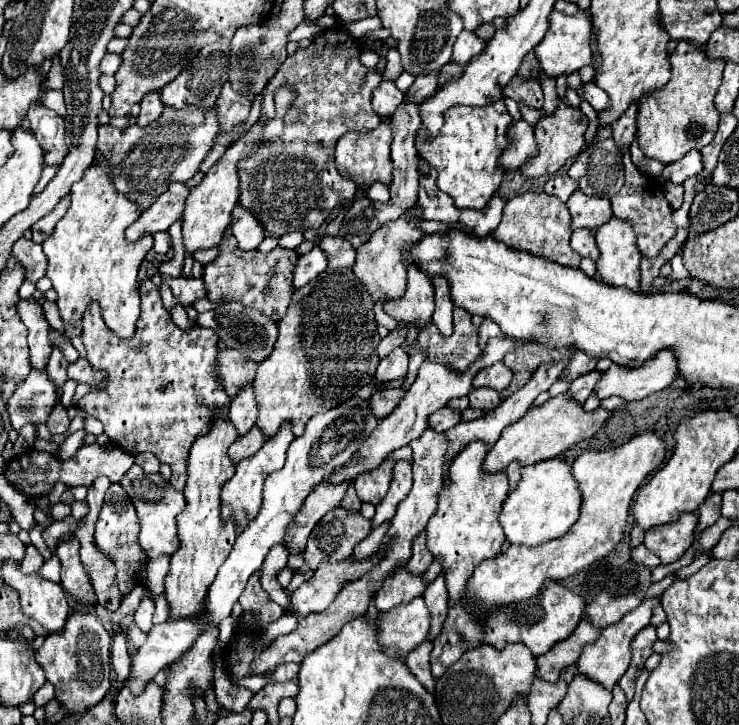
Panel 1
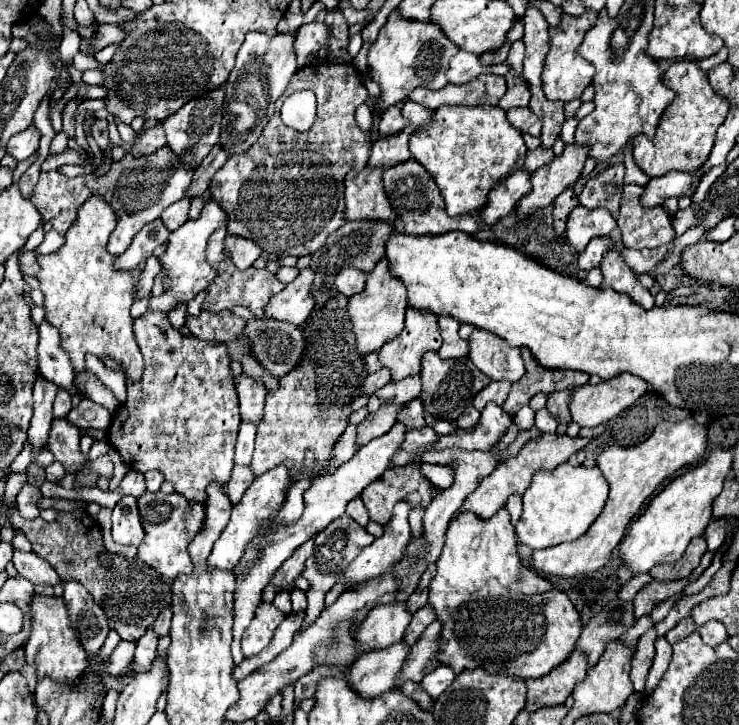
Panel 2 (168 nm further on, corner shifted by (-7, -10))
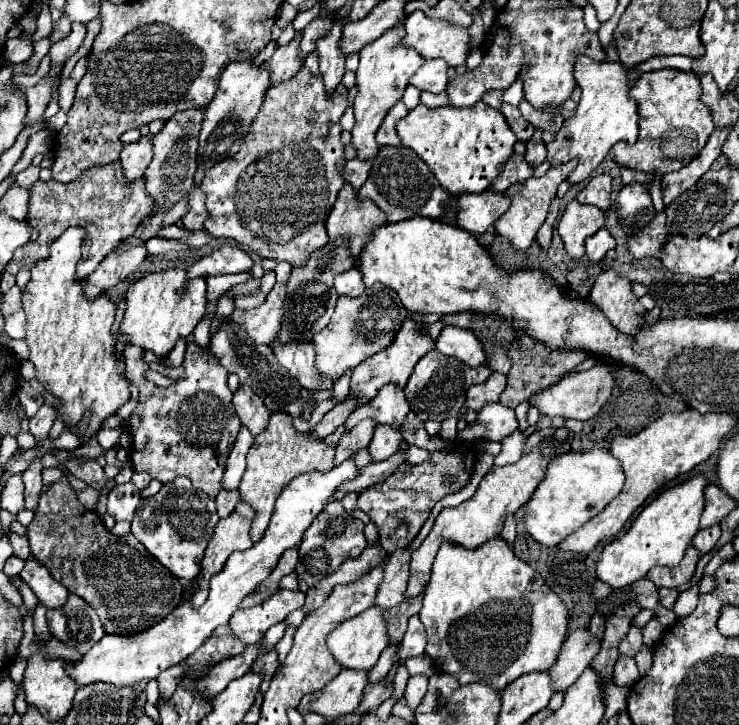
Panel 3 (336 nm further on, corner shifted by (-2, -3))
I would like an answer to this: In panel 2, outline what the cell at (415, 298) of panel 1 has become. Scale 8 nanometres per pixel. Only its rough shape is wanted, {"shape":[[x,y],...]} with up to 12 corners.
{"shape":[[406,310],[402,334],[378,352],[392,382],[420,372],[442,336],[432,312]]}

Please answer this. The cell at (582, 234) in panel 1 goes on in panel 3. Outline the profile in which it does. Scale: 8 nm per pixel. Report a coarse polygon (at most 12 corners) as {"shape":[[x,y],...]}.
{"shape":[[599,229],[585,241],[587,259],[599,263],[615,239]]}

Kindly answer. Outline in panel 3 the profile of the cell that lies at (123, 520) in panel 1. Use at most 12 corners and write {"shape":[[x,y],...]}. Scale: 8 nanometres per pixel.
{"shape":[[131,481],[109,493],[107,513],[133,521],[141,491]]}

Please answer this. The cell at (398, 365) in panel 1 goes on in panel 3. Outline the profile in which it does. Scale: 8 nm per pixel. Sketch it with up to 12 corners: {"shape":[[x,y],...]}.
{"shape":[[385,385],[359,405],[345,429],[371,417],[401,427],[409,413],[403,387]]}

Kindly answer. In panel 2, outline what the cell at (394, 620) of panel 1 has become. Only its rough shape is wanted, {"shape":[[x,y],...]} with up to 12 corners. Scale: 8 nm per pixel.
{"shape":[[410,648],[362,654],[346,682],[362,698],[392,688]]}

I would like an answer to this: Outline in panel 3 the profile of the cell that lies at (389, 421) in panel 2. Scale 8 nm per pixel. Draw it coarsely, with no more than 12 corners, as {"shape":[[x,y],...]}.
{"shape":[[365,419],[337,443],[335,465],[367,449],[377,421]]}

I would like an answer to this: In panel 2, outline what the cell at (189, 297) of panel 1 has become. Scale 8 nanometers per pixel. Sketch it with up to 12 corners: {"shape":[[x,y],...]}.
{"shape":[[232,312],[186,316],[186,326],[208,344],[226,344],[246,376],[278,388],[250,350],[246,322]]}

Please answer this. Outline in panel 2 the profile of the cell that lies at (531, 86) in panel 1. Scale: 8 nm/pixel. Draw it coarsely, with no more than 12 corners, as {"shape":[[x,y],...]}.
{"shape":[[512,108],[508,122],[520,132],[540,136],[542,122],[530,108]]}

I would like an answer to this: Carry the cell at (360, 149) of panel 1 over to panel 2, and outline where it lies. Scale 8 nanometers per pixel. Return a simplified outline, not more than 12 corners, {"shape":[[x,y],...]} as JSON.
{"shape":[[382,168],[346,176],[346,220],[396,214],[382,188]]}

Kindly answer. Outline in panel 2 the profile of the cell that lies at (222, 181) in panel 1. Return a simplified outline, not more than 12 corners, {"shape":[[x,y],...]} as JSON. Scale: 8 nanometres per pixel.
{"shape":[[216,202],[170,232],[160,258],[170,280],[148,310],[168,314],[208,288],[208,236],[226,226]]}

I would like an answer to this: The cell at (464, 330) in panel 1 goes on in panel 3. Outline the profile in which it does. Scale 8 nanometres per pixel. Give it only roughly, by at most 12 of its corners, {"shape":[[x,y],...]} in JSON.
{"shape":[[437,349],[405,385],[421,421],[457,417],[473,383],[491,375]]}

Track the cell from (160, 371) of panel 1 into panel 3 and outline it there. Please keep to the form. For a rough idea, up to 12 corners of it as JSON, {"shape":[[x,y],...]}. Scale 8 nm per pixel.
{"shape":[[191,341],[169,387],[145,377],[123,421],[129,459],[161,483],[185,475],[215,499],[241,427],[227,371]]}

